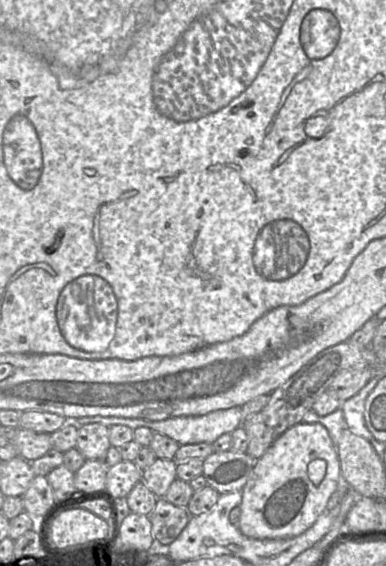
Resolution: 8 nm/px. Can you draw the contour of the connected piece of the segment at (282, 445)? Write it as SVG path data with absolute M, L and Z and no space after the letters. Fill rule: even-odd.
M303 421L290 427L268 448L264 455L259 458L242 489L242 502L240 504L241 514L239 518L239 529L247 537L256 539L275 539L275 538L292 538L298 536L310 528L317 518L326 509L327 503L331 495L342 485L342 475L340 469L340 461L338 458L336 447L334 446L328 430L319 423L309 424Z

